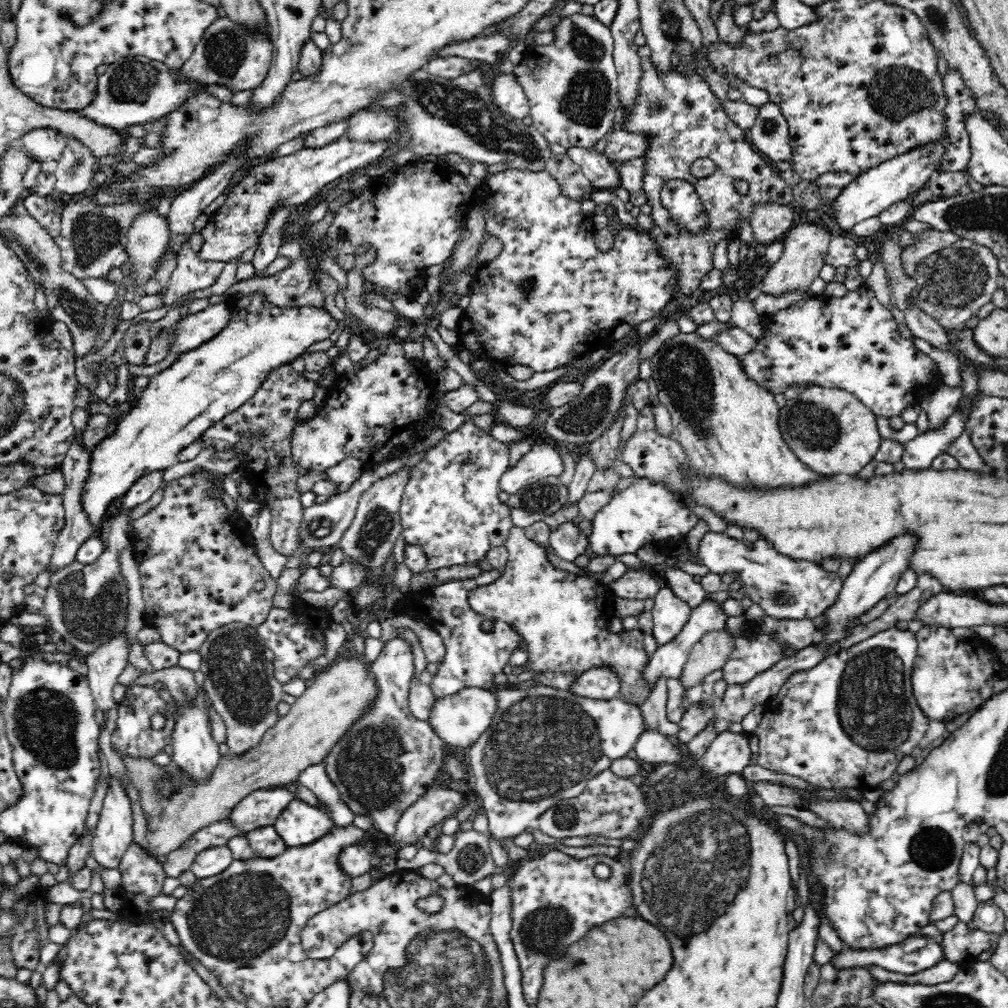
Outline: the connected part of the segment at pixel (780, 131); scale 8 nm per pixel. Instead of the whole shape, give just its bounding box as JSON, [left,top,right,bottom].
[749,101,790,162]

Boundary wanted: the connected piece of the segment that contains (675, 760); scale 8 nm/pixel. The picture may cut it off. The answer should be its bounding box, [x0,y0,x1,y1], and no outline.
[633,732,681,767]

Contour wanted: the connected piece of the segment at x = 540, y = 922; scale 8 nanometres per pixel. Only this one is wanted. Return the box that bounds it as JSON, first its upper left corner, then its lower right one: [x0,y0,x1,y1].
[506,848,640,1006]

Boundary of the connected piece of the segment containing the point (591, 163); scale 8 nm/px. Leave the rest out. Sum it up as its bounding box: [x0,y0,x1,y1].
[564,146,619,191]

